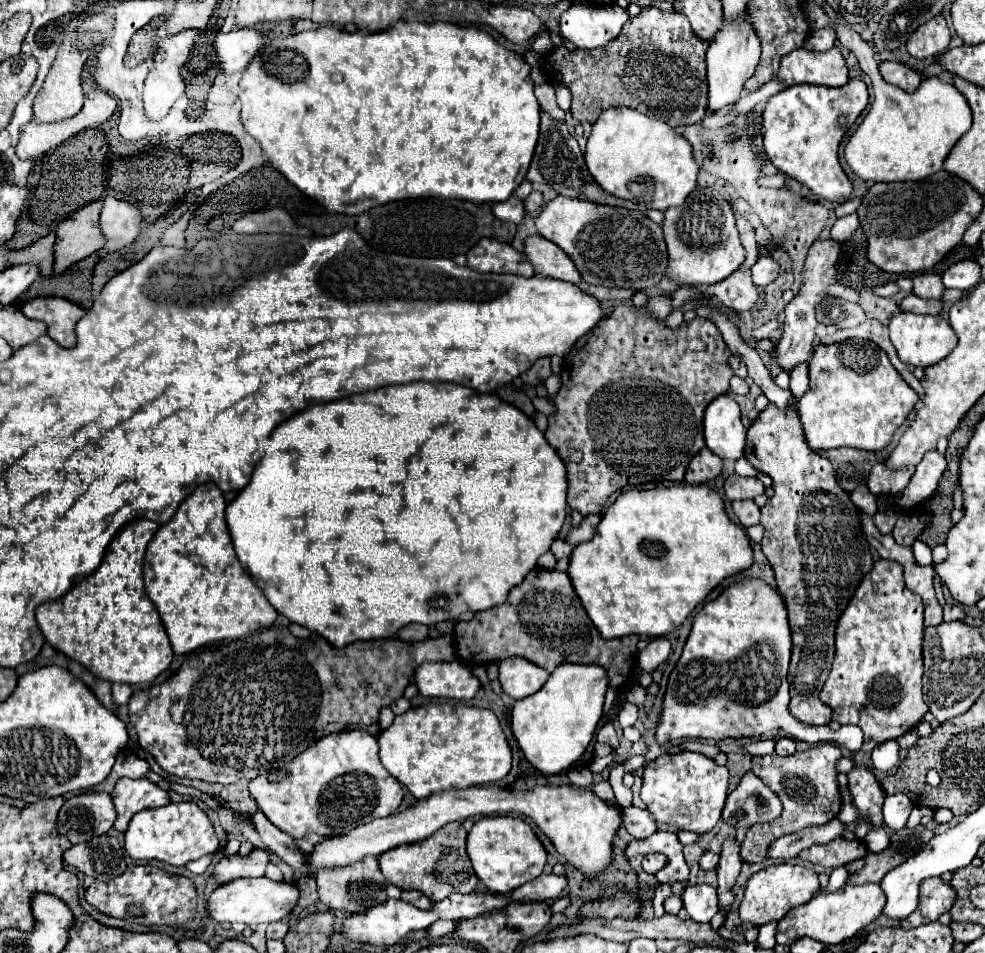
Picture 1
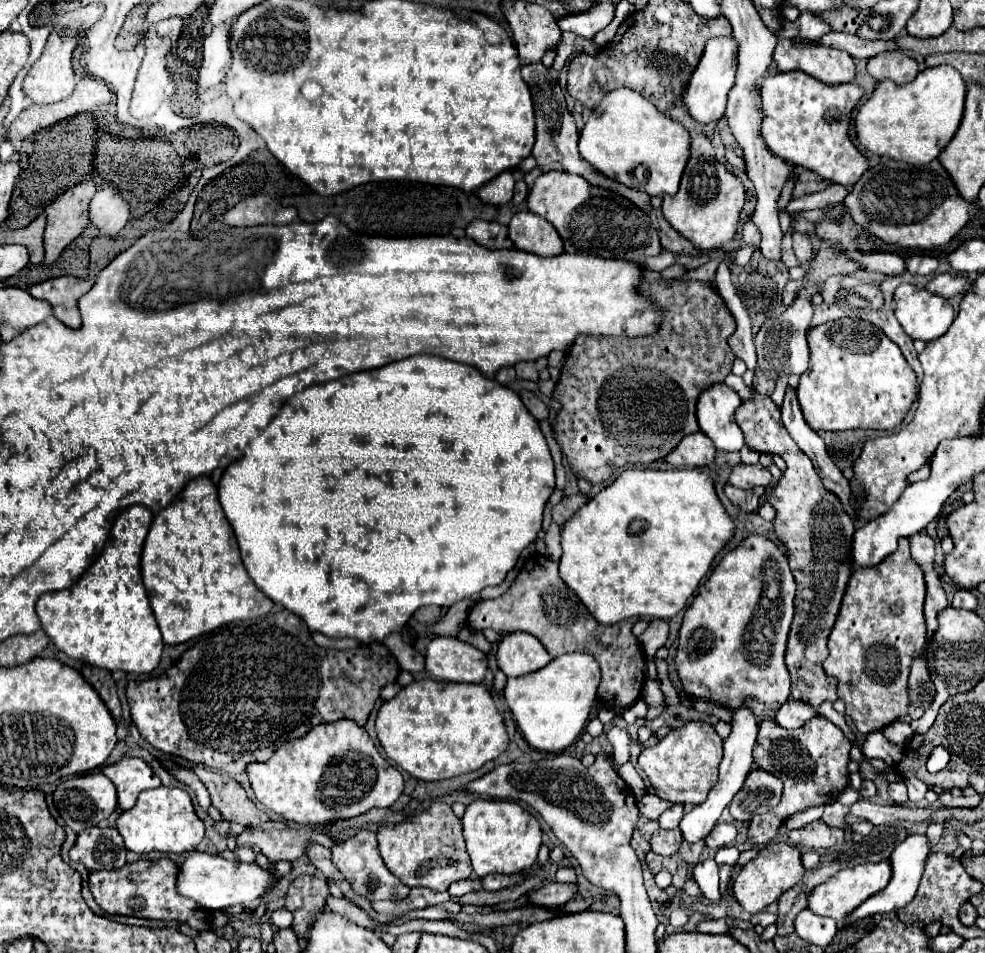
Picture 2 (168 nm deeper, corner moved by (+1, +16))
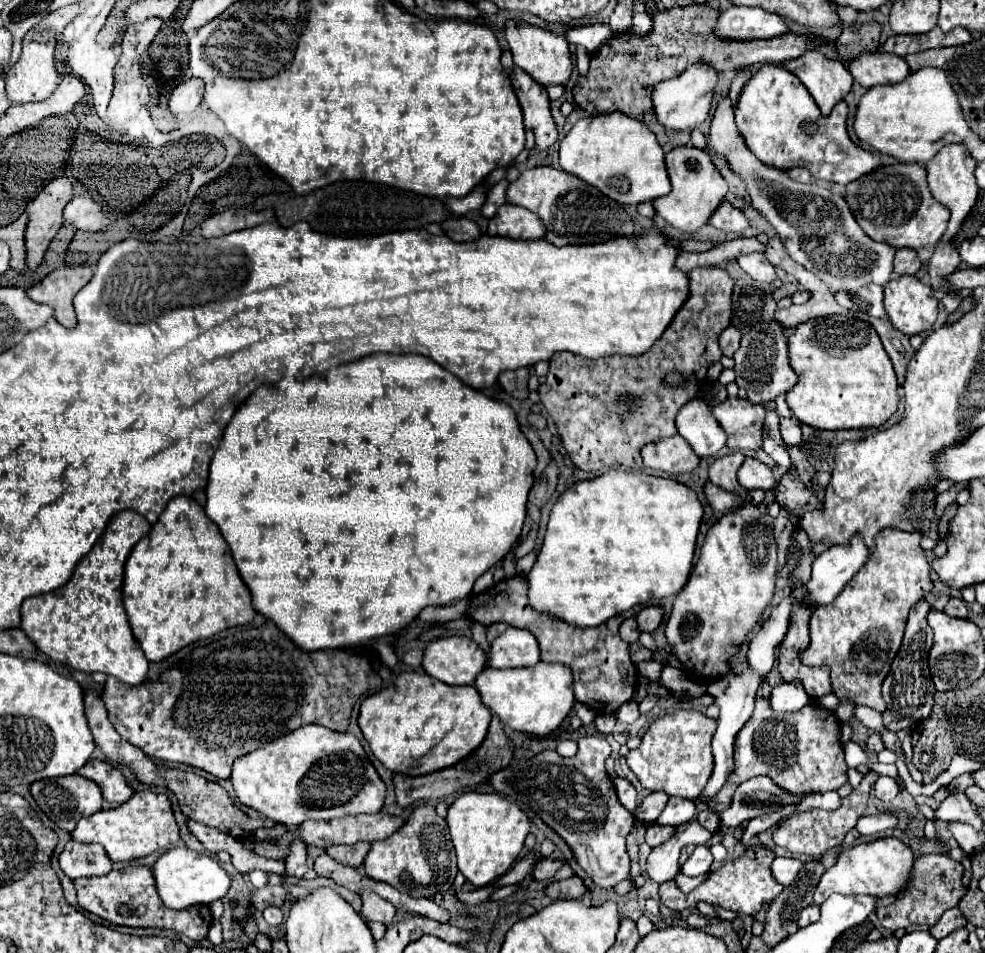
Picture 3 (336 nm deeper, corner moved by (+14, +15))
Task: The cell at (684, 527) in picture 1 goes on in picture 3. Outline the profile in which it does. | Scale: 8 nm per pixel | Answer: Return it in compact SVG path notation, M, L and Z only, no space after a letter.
M610 469L592 481L580 481L566 489L550 511L538 561L528 573L530 603L536 611L550 611L578 627L598 627L636 605L660 605L662 599L680 593L690 577L702 517L698 495L668 477Z

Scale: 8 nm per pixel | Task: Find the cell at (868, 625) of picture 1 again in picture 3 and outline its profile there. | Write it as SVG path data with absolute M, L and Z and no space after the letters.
M892 527L882 529L876 537L876 547L866 565L860 569L858 577L854 577L830 605L822 605L822 609L814 611L810 619L810 647L802 655L802 663L808 667L830 667L832 691L838 699L850 699L854 705L864 705L880 713L886 711L880 687L890 673L890 665L900 649L908 611L932 589L932 581L928 575L930 565L924 551L920 549L920 539L922 535L918 531L904 533Z

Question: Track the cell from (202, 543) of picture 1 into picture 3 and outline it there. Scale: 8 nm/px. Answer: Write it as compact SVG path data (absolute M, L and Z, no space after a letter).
M182 495L170 499L170 505L166 505L162 517L152 525L150 533L132 549L124 569L122 599L134 637L138 639L148 661L162 661L188 643L206 639L234 625L250 623L256 615L250 601L250 591L238 575L228 543L204 509L194 499Z

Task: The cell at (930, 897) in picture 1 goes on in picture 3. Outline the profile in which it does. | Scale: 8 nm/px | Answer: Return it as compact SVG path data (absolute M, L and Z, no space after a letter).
M928 853L918 855L914 859L910 873L912 873L912 877L910 877L906 889L898 895L898 899L888 907L876 909L880 923L890 931L896 931L896 929L908 927L908 925L928 925L928 927L936 925L938 919L942 917L942 913L956 907L958 901L968 891L962 883L962 875L964 875L962 863L950 859L948 855L928 855Z

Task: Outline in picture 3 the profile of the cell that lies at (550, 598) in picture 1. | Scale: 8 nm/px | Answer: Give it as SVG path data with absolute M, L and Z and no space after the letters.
M514 575L510 579L502 579L486 593L472 597L468 607L468 617L482 625L506 623L510 627L528 629L540 645L540 657L548 663L566 663L574 671L574 695L580 703L588 705L598 715L612 715L620 709L620 705L628 703L636 691L636 665L630 661L628 643L624 643L618 635L618 627L622 617L612 617L608 623L600 627L574 627L566 621L558 621L546 613L538 613L526 595L526 577Z

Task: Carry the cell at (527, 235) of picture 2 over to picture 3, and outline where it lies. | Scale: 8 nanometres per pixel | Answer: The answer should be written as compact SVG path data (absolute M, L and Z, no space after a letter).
M502 205L498 213L490 219L488 235L508 237L508 239L542 239L544 237L544 225L540 217L528 209L522 209L518 205Z

